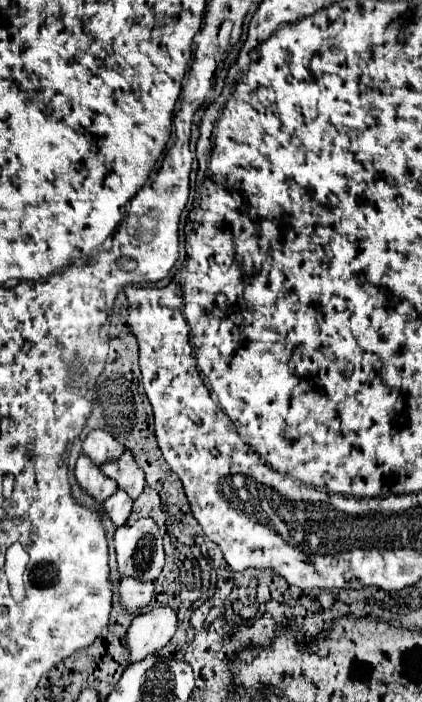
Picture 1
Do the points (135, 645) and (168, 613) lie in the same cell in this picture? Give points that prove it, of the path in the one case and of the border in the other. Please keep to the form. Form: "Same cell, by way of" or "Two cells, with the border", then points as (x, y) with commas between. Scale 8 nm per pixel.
Same cell, by way of (149, 627)

